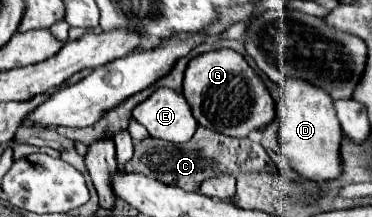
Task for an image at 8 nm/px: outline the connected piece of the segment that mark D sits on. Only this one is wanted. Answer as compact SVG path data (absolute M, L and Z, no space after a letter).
M288 79L284 87L284 105L286 115L280 127L280 149L286 155L290 167L304 179L324 183L342 175L342 157L340 157L340 141L342 129L334 111L334 101L324 93L324 89L316 89L314 85Z

